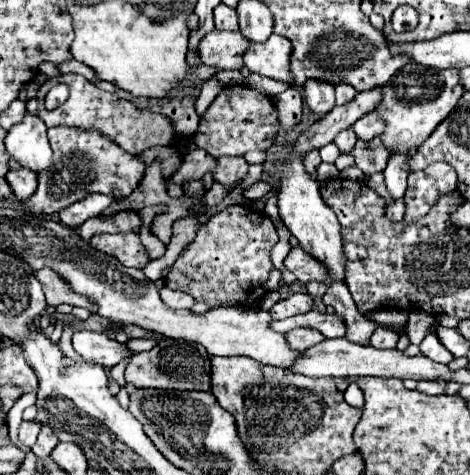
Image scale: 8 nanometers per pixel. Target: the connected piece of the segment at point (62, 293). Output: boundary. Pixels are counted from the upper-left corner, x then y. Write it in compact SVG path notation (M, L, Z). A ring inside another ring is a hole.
M41 268L35 272L37 280L43 284L43 292L45 292L45 298L47 298L47 304L49 306L59 306L59 304L71 304L71 306L83 306L91 312L97 312L95 304L91 304L89 298L85 296L79 296L75 294L67 282L63 278L59 278L53 270L49 268Z

